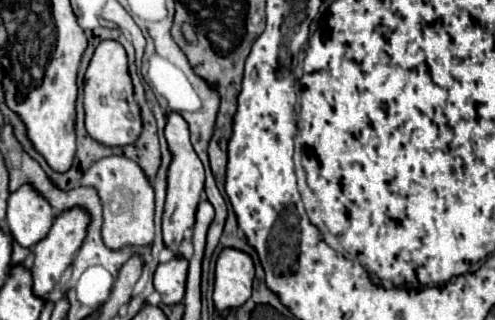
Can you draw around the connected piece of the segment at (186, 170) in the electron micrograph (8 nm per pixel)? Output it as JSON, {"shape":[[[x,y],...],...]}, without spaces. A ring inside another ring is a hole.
{"shape":[[[171,112],[167,116],[167,126],[165,126],[165,138],[169,144],[171,152],[171,164],[167,170],[167,200],[165,200],[165,212],[163,212],[163,242],[165,246],[179,256],[179,246],[183,242],[183,234],[187,228],[195,224],[195,212],[203,194],[203,182],[205,182],[205,170],[203,164],[199,162],[191,142],[189,142],[189,130],[187,122]]]}

